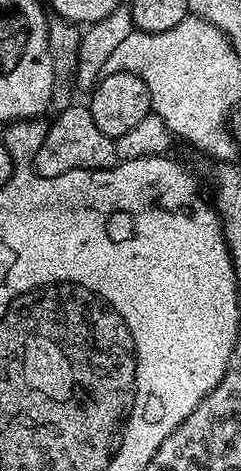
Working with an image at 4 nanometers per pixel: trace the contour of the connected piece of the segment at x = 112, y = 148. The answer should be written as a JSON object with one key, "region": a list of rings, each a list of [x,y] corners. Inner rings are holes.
{"region":[[[87,106],[64,108],[56,116],[56,121],[48,124],[48,133],[38,146],[34,161],[34,170],[39,176],[54,178],[70,170],[102,170],[112,168],[118,163],[116,141],[113,137],[102,134]]]}

